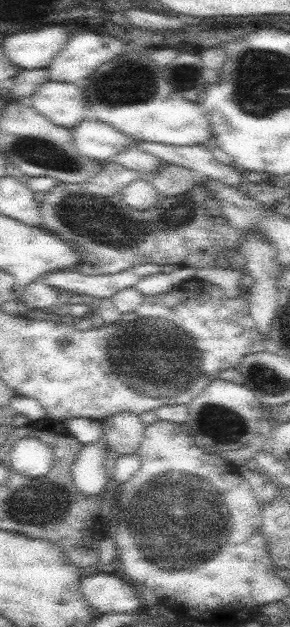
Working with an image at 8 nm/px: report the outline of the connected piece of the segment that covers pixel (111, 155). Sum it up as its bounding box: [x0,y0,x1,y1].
[71,118,142,160]

